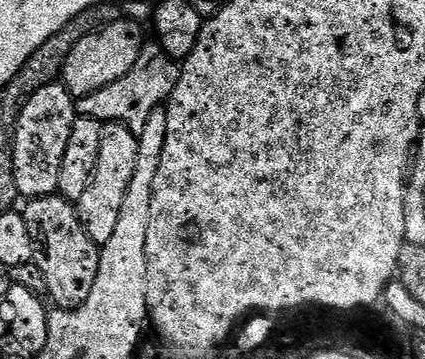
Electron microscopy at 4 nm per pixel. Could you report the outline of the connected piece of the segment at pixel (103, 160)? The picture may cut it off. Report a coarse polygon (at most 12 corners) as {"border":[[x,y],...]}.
{"border":[[102,123],[92,184],[76,204],[84,232],[108,244],[140,152],[138,136]]}

